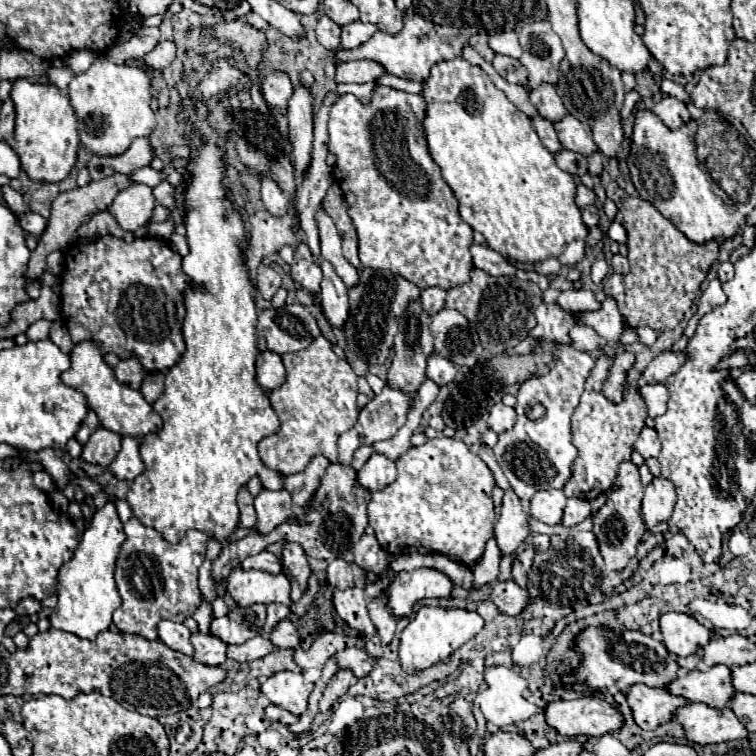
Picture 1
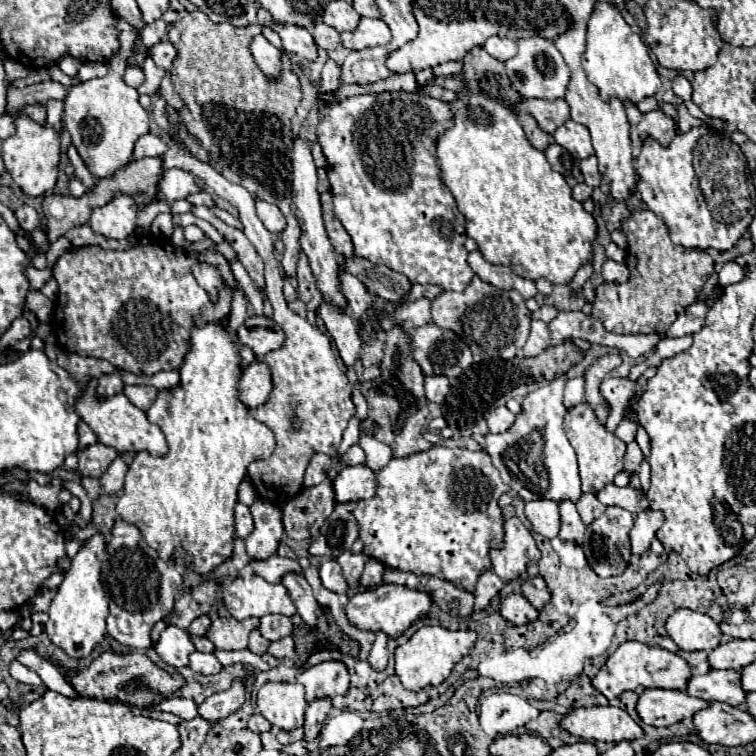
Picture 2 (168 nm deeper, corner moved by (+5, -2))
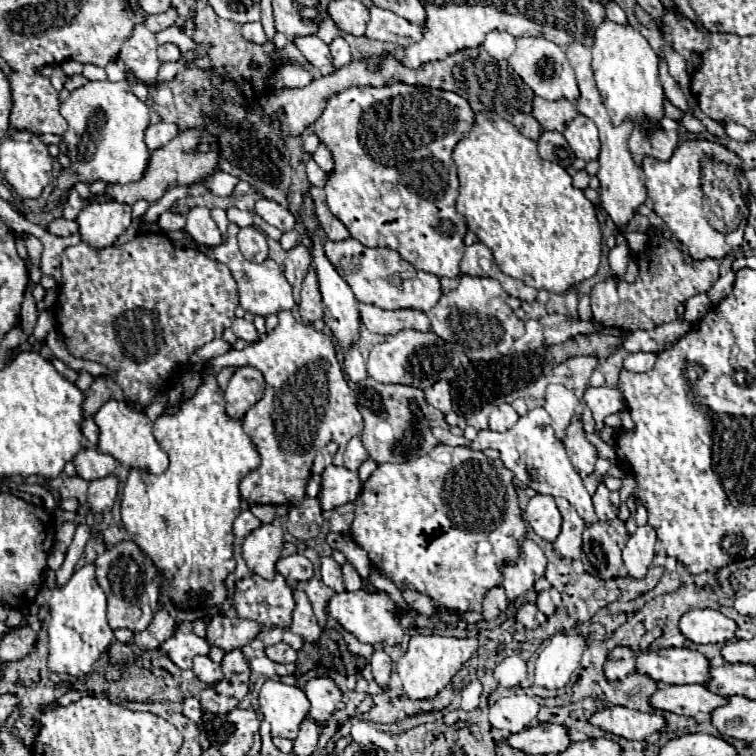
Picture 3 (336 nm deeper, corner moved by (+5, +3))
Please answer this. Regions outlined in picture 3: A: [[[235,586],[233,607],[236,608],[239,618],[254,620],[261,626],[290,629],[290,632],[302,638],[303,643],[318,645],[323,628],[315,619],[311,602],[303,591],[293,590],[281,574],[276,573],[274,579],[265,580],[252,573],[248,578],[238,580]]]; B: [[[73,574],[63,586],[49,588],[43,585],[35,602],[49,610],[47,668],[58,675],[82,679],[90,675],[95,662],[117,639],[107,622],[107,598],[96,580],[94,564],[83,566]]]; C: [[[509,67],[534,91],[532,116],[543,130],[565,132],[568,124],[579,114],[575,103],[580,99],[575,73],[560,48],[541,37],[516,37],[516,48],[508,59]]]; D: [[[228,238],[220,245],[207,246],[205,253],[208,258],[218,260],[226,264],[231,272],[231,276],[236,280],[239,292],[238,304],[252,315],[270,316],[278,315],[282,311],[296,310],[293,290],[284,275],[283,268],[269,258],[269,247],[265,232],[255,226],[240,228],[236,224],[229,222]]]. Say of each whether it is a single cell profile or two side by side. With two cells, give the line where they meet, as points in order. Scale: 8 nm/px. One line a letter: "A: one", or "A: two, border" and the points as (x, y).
A: two, border (294, 590), (292, 595), (295, 606), (291, 611), (289, 628)
B: one
C: two, border (535, 96), (551, 100), (564, 98), (574, 103)
D: two, border (240, 228), (236, 235), (238, 249), (248, 259), (253, 261), (258, 262), (268, 258)

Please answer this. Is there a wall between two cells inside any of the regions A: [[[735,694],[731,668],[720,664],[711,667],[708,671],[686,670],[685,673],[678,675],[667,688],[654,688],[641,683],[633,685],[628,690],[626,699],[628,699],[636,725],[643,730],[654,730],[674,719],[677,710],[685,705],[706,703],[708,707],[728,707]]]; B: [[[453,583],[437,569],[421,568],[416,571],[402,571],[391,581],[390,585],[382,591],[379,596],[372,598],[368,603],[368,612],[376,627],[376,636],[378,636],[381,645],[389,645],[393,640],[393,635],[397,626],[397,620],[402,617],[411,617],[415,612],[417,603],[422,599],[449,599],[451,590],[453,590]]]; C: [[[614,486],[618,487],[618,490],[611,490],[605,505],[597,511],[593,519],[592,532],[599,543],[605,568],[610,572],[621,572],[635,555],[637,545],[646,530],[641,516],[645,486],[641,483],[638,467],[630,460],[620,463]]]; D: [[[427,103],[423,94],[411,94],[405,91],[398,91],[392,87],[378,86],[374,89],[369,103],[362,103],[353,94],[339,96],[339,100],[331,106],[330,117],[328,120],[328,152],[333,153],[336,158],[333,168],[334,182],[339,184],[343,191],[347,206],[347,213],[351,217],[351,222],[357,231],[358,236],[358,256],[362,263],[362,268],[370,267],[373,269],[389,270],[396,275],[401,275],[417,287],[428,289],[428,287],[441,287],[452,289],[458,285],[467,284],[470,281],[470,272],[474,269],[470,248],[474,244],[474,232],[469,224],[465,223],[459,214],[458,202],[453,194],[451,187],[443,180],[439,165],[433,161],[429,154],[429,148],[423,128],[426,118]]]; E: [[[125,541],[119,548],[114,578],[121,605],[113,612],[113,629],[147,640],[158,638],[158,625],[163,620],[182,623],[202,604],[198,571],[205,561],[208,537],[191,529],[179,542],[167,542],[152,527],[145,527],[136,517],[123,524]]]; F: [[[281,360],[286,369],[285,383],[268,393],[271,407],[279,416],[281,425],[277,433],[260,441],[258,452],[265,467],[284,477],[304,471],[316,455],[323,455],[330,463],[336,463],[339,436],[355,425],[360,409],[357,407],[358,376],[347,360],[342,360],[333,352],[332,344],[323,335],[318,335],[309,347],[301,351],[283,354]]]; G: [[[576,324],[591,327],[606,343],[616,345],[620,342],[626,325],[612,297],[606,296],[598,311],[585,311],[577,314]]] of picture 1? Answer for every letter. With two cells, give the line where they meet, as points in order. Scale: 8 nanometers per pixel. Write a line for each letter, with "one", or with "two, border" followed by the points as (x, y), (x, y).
A: two, border (665, 688), (673, 694), (686, 698), (690, 702)
B: two, border (383, 591), (386, 599), (386, 608), (396, 620)
C: one
D: one
E: one
F: one
G: one

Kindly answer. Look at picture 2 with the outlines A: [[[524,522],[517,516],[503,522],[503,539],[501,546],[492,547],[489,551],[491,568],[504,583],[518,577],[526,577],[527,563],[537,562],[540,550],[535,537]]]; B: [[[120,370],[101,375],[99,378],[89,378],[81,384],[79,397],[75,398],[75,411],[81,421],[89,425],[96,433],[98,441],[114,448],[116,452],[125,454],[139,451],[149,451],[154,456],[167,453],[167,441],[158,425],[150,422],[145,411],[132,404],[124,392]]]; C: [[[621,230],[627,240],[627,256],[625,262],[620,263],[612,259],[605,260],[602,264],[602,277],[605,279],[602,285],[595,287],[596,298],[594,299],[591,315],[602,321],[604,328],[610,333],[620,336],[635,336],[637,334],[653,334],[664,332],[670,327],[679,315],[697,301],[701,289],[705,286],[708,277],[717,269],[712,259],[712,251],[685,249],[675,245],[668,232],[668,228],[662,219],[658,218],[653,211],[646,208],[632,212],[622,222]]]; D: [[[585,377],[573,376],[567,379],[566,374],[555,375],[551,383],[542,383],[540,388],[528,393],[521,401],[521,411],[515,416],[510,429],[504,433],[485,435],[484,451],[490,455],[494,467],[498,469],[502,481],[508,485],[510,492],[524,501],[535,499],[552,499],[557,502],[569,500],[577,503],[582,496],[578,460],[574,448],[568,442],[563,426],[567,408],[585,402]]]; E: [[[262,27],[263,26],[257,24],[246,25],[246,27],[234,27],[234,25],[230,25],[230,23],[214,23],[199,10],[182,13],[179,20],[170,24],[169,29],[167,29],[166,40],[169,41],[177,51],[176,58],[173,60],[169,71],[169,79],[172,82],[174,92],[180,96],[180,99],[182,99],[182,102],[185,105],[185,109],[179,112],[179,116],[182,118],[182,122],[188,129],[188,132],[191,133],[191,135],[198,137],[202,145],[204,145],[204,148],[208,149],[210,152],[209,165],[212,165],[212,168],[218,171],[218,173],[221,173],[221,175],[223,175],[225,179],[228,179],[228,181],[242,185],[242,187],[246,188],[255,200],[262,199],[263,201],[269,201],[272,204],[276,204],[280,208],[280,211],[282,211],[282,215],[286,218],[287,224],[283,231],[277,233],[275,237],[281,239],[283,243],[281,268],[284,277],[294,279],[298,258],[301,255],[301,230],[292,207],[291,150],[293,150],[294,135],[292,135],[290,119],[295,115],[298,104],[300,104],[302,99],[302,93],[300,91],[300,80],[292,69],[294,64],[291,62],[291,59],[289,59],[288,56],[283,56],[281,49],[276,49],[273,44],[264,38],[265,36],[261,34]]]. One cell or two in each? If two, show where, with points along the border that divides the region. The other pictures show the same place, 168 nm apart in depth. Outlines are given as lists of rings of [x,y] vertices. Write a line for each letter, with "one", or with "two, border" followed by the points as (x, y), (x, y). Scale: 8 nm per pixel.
A: one
B: two, border (97, 378), (96, 393), (98, 395), (109, 396), (122, 392)
C: two, border (625, 262), (624, 264), (629, 271), (629, 275), (624, 281), (605, 280)
D: two, border (568, 379), (563, 393), (563, 401), (566, 408)
E: two, border (260, 34), (249, 43), (249, 50), (268, 80), (280, 78), (283, 56)

